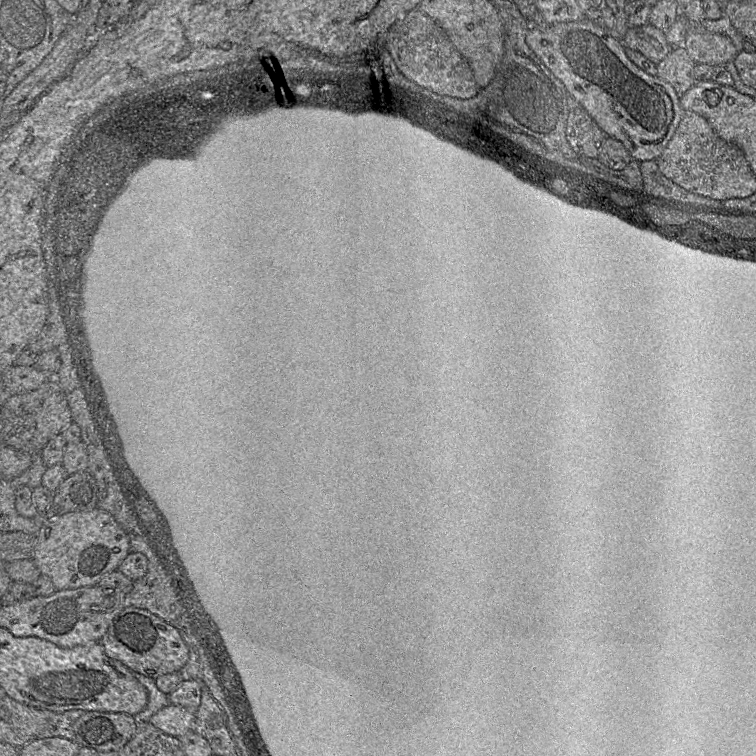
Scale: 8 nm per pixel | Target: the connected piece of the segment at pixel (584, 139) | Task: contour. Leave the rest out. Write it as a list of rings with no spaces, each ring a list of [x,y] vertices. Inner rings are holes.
[[[582,107],[569,111],[566,123],[566,139],[578,154],[597,157],[602,141],[607,137]]]

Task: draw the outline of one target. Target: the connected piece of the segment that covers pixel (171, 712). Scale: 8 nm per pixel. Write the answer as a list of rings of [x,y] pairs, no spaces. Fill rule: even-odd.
[[[173,704],[160,709],[149,720],[154,727],[176,738],[193,730],[193,721],[194,712]]]

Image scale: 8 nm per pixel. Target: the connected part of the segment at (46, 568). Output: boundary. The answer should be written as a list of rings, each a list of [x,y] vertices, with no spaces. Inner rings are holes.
[[[104,510],[70,512],[46,518],[36,534],[33,562],[56,590],[96,586],[104,575],[118,569],[131,552],[126,532]]]

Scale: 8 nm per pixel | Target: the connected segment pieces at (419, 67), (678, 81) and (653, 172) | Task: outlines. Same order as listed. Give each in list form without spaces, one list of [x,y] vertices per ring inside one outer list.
[[[418,8],[409,11],[389,28],[385,48],[405,77],[434,92],[468,99],[475,96],[480,89],[468,62],[455,48],[443,28]]]
[[[681,45],[672,48],[666,57],[657,63],[656,76],[669,83],[680,97],[695,84],[694,66],[694,61]]]
[[[656,159],[641,161],[640,169],[643,189],[649,194],[720,207],[716,199],[690,192],[668,179],[660,171]]]

